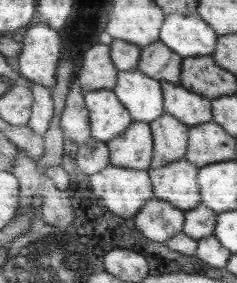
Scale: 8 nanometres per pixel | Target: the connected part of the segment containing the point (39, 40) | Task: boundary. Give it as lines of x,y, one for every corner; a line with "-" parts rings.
39,22
23,31
23,37
17,69
30,83
51,89
54,73
59,71
60,37
56,29

